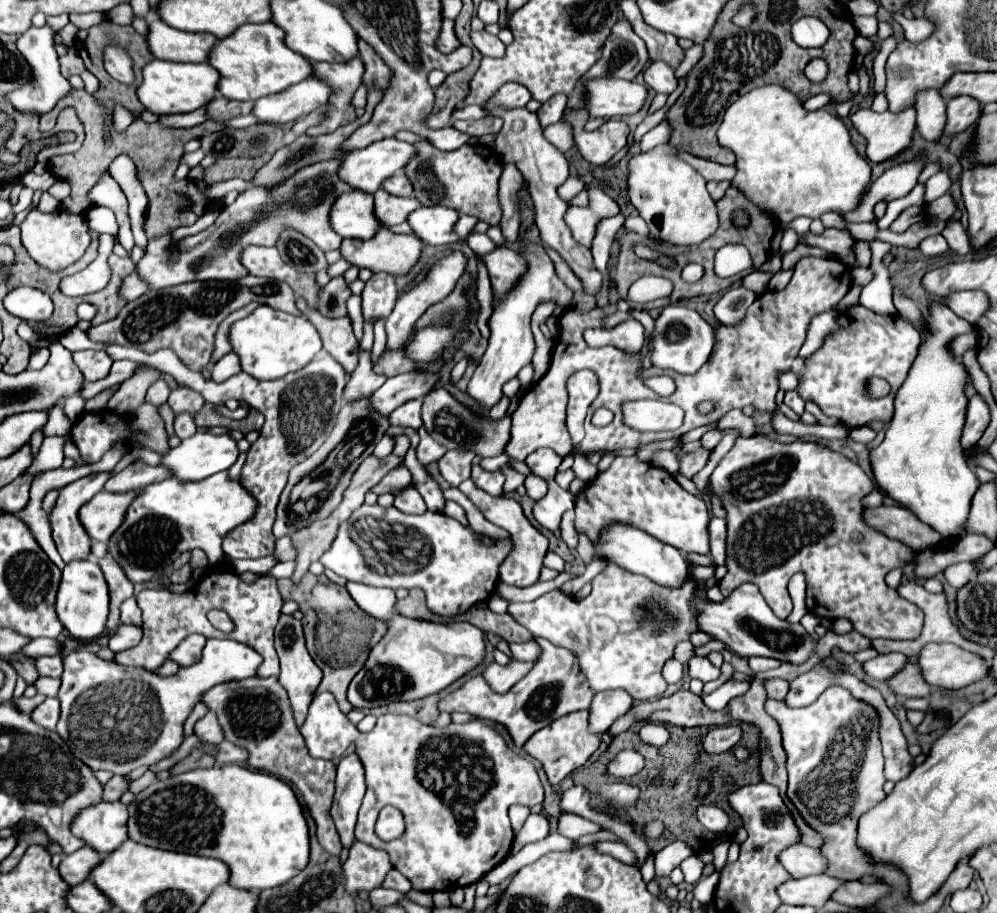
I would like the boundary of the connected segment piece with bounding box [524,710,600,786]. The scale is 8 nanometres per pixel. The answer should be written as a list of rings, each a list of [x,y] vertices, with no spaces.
[[[578,710],[572,714],[566,714],[558,720],[554,720],[552,724],[548,724],[546,728],[538,730],[526,744],[524,750],[540,760],[544,764],[544,770],[548,774],[548,780],[552,786],[558,786],[570,772],[574,772],[576,768],[584,766],[586,760],[598,750],[600,746],[600,736],[590,732],[588,728],[588,710]]]

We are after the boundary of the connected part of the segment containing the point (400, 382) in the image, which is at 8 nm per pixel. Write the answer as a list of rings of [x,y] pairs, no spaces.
[[[408,372],[392,376],[376,390],[376,394],[372,392],[370,408],[382,416],[390,416],[390,412],[394,412],[400,404],[414,398],[424,398],[436,380],[438,376],[432,372]]]

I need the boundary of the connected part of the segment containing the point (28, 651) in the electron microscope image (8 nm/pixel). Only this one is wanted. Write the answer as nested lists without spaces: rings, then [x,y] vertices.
[[[34,638],[20,654],[34,660],[40,656],[58,656],[62,652],[62,642],[60,640],[48,640],[48,638]]]

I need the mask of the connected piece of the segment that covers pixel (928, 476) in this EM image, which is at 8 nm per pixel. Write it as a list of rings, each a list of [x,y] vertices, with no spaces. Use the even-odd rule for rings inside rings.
[[[944,300],[932,302],[922,322],[924,342],[894,398],[894,418],[886,430],[884,442],[870,450],[870,460],[878,488],[904,504],[942,536],[962,536],[972,498],[980,486],[976,474],[968,468],[960,448],[960,436],[966,420],[966,386],[970,376],[962,362],[950,350],[950,342],[974,330],[970,322],[956,316]]]

